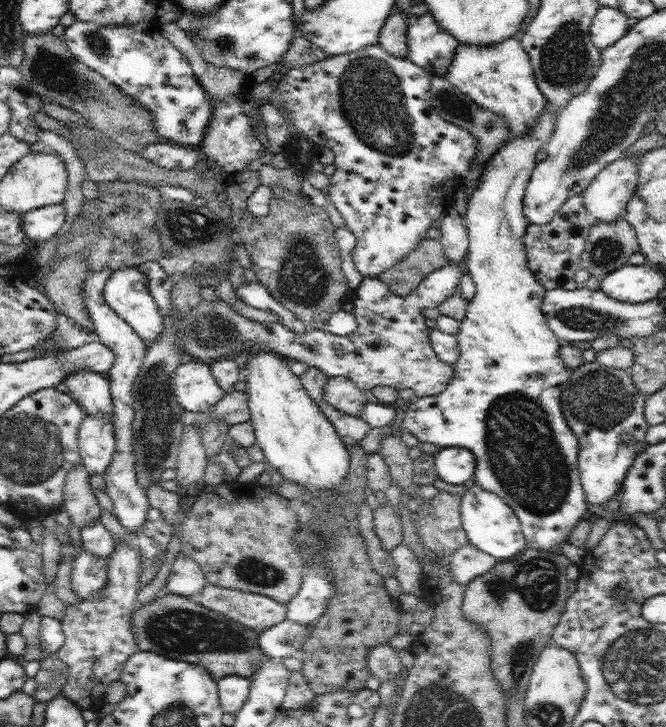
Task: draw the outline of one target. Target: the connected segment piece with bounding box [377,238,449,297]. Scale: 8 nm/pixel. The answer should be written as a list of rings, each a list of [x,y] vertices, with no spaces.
[[[423,238],[419,246],[401,258],[399,264],[392,266],[377,278],[386,283],[393,294],[406,297],[426,276],[448,264],[441,241]]]

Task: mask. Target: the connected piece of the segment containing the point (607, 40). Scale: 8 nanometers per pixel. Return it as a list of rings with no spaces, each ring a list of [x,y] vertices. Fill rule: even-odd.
[[[600,5],[592,21],[590,38],[596,48],[600,50],[608,48],[628,33],[631,23],[632,21],[625,12]]]

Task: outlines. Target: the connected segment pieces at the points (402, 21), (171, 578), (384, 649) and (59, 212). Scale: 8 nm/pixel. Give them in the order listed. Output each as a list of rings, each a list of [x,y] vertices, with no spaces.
[[[392,12],[380,30],[379,45],[395,56],[407,56],[408,12]]]
[[[178,554],[167,579],[165,591],[185,597],[198,598],[207,580],[196,560]]]
[[[390,644],[370,649],[367,667],[370,674],[374,674],[376,678],[379,678],[381,683],[405,673],[405,667],[400,661],[398,651],[394,650]]]
[[[63,203],[46,205],[29,210],[20,216],[27,240],[31,243],[46,242],[55,236],[64,224],[66,207]]]

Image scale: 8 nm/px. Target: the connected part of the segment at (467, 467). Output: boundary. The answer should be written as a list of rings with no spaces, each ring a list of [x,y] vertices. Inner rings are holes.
[[[439,447],[433,455],[440,479],[448,484],[467,484],[474,478],[476,458],[464,447]]]

